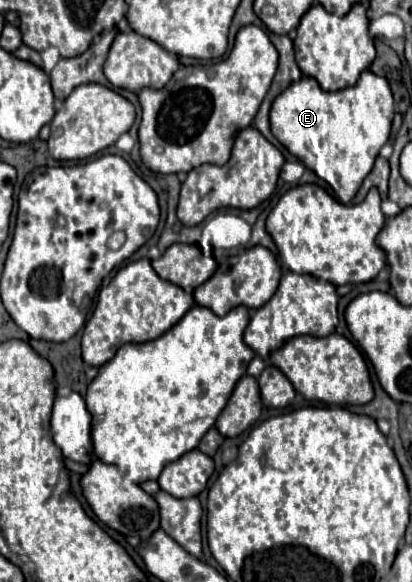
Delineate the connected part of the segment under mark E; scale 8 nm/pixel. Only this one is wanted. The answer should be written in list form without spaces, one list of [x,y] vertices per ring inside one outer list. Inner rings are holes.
[[[363,71],[355,87],[347,87],[347,89],[341,89],[335,93],[323,91],[319,87],[319,83],[311,77],[301,77],[297,83],[289,85],[273,101],[271,131],[277,137],[277,141],[289,149],[289,153],[293,153],[305,167],[309,167],[323,181],[327,181],[333,187],[335,195],[343,203],[349,203],[355,197],[355,193],[359,191],[363,179],[373,169],[373,163],[375,163],[375,157],[379,155],[379,149],[389,139],[393,113],[395,113],[395,103],[393,103],[393,95],[391,95],[387,79],[377,77],[371,71]]]

